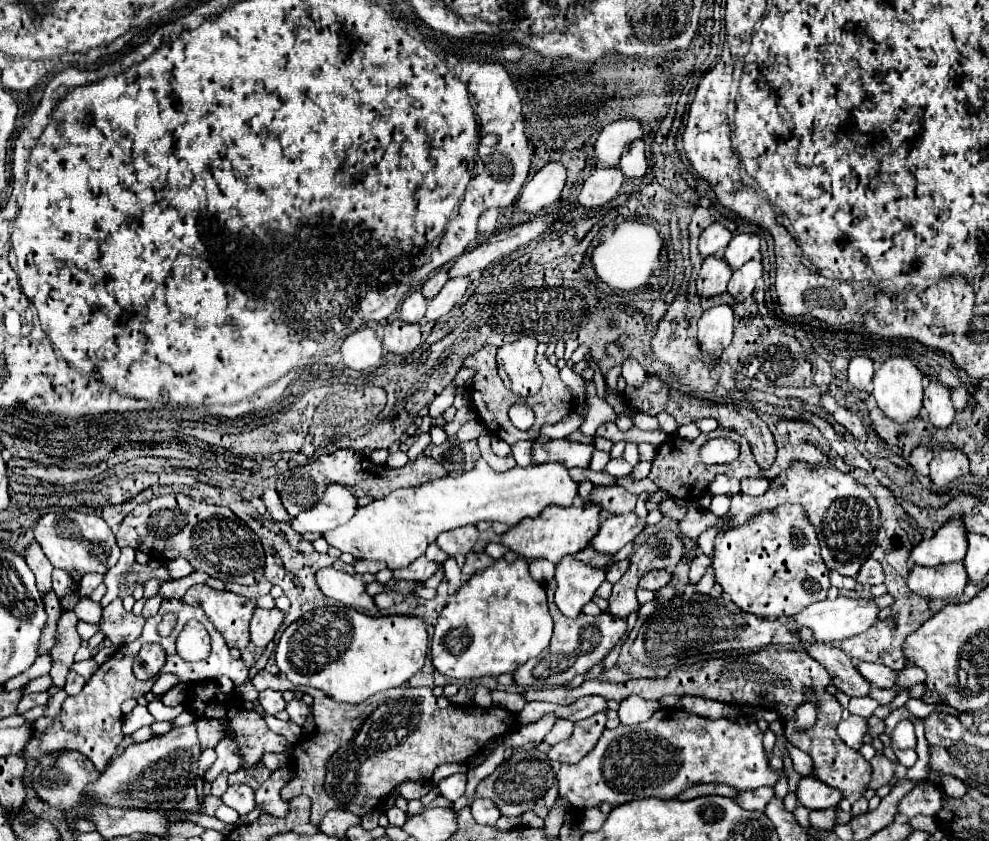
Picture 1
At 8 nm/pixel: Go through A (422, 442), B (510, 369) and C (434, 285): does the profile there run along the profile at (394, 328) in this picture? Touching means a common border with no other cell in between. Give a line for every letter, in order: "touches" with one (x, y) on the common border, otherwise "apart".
A: apart
B: apart
C: apart

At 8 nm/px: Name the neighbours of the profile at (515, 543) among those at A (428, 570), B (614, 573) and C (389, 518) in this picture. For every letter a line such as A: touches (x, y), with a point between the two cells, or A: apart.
A: apart
B: apart
C: touches (541, 511)

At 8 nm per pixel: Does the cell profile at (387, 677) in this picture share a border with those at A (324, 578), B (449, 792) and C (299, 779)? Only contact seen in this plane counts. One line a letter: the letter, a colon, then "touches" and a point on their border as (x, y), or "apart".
A: touches (351, 607)
B: apart
C: touches (350, 702)

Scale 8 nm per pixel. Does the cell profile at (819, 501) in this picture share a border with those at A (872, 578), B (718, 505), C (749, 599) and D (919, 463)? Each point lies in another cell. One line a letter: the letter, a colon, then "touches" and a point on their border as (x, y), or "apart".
A: touches (861, 566)
B: touches (730, 503)
C: touches (806, 515)
D: apart

